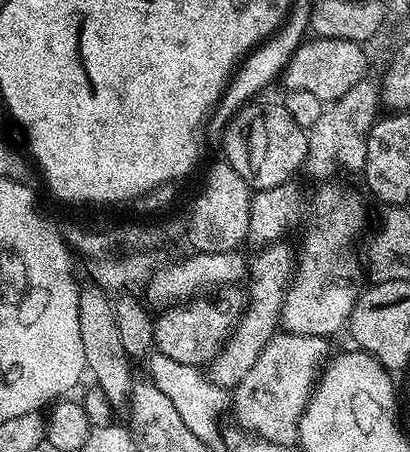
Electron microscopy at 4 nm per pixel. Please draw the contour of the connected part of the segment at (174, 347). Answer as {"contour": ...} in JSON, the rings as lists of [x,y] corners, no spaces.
{"contour":[[[224,289],[219,292],[220,300],[215,303],[212,297],[197,297],[187,305],[177,306],[175,309],[164,309],[155,316],[154,322],[154,347],[157,352],[165,354],[173,361],[180,361],[183,365],[196,368],[203,368],[212,362],[212,358],[223,349],[224,343],[232,334],[233,327],[240,321],[240,316],[244,314],[246,306],[246,295],[240,289]]]}

